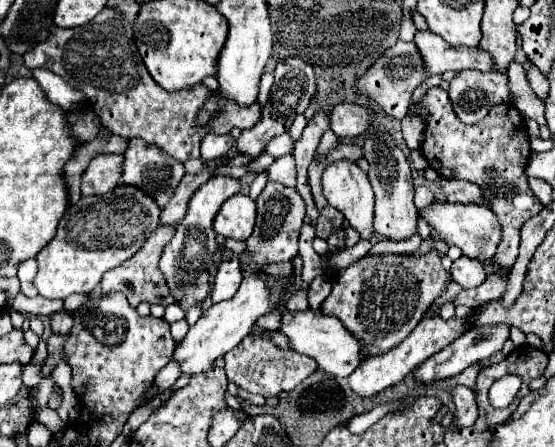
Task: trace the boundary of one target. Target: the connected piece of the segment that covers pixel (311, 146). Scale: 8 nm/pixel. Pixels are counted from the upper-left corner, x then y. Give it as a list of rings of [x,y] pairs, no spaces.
[[[317,113],[313,121],[307,123],[301,139],[295,143],[295,149],[293,149],[293,157],[295,157],[295,163],[297,163],[297,193],[305,199],[307,203],[307,215],[315,221],[319,217],[319,211],[313,203],[313,197],[311,197],[311,191],[309,191],[309,183],[307,183],[307,167],[309,163],[313,161],[313,155],[315,155],[315,149],[319,145],[319,139],[323,135],[323,131],[329,129],[329,119],[327,115],[323,113]]]

